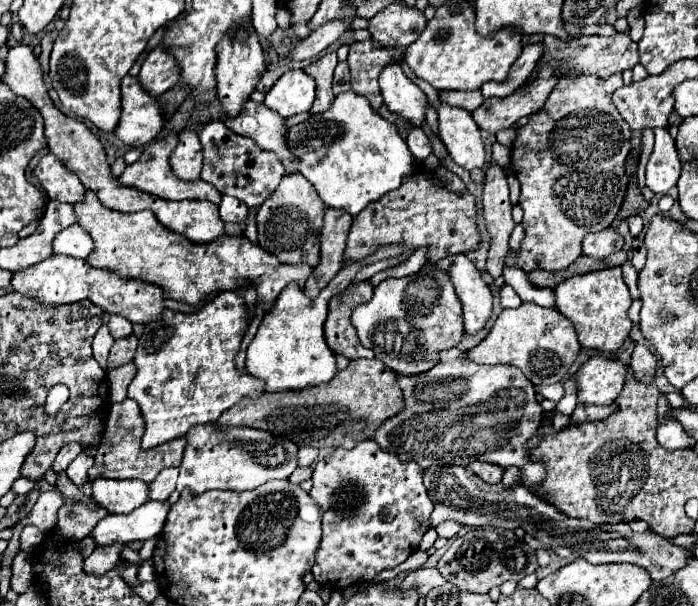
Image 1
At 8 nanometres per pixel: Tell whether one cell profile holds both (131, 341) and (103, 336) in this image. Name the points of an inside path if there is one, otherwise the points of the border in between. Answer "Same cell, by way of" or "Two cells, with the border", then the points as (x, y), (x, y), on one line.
Two cells, with the border (107, 370), (107, 360), (110, 354), (110, 349), (113, 347), (113, 344), (115, 343), (115, 339)

